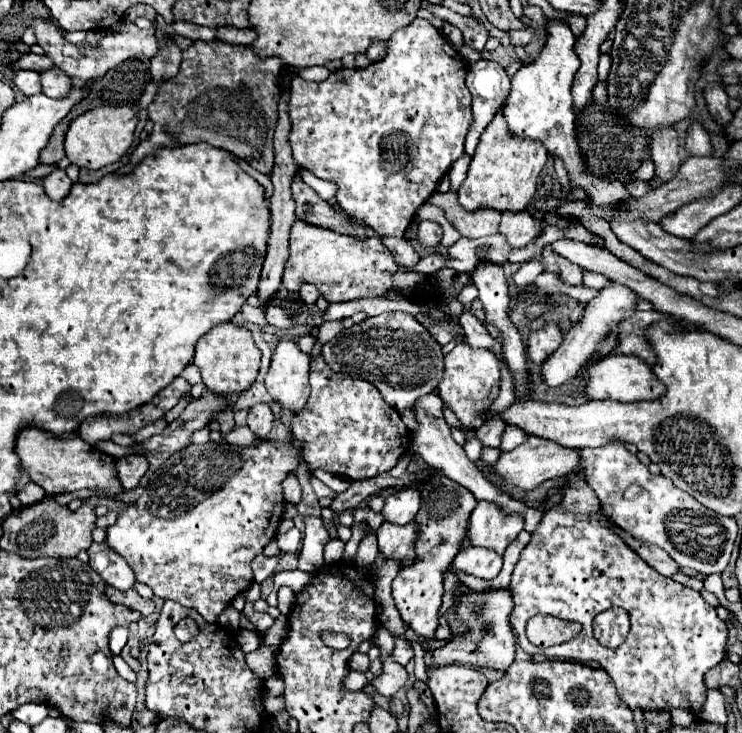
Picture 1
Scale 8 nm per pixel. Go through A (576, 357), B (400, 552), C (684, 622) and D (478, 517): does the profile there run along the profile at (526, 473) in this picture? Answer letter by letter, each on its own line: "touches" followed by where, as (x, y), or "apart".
A: apart
B: apart
C: touches (571, 472)
D: apart

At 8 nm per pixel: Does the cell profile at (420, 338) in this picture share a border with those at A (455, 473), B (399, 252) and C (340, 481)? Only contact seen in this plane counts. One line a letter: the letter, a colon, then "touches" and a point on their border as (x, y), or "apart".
A: touches (421, 397)
B: apart
C: apart

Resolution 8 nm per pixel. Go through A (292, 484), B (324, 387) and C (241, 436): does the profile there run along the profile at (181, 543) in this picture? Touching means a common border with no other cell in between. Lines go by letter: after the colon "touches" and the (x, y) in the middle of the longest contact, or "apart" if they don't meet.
A: touches (282, 486)
B: touches (302, 445)
C: touches (243, 446)

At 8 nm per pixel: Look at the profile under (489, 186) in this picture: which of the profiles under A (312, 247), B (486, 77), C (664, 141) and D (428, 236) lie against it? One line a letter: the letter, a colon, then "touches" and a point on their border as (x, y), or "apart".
A: apart
B: touches (483, 130)
C: apart
D: apart

